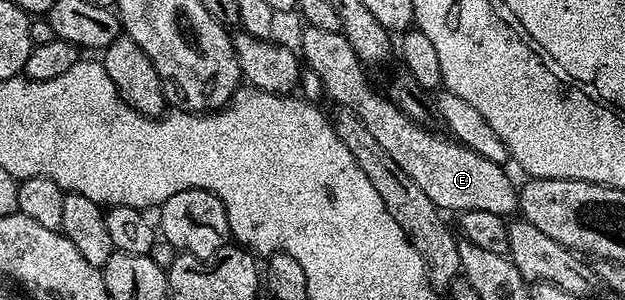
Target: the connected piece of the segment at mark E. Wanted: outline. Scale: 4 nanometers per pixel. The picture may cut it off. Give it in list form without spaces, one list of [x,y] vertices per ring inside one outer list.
[[[306,26],[304,30],[299,55],[308,70],[319,73],[321,88],[324,89],[326,96],[330,100],[333,98],[338,103],[338,108],[355,113],[359,121],[363,121],[363,125],[367,125],[367,130],[375,136],[375,141],[379,141],[379,146],[392,157],[395,165],[399,165],[399,169],[403,169],[403,173],[407,173],[407,177],[411,177],[411,181],[415,181],[415,185],[419,185],[419,189],[423,189],[423,193],[427,193],[427,197],[431,197],[433,204],[442,212],[460,213],[483,209],[483,213],[509,217],[518,210],[518,184],[513,184],[512,177],[505,172],[506,168],[502,164],[487,161],[487,157],[479,157],[479,153],[475,153],[470,147],[464,147],[448,134],[436,135],[436,130],[421,127],[415,121],[411,121],[411,117],[404,115],[382,92],[380,95],[369,84],[369,79],[365,76],[366,64],[361,62],[355,49],[351,49],[351,41],[347,41],[347,37],[340,31],[315,29],[310,26]]]

